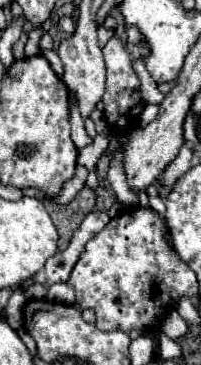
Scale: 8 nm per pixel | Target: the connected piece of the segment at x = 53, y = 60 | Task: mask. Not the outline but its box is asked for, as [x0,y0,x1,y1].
[42,50,63,77]

